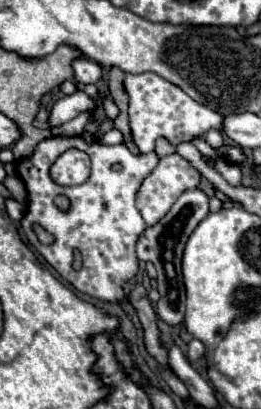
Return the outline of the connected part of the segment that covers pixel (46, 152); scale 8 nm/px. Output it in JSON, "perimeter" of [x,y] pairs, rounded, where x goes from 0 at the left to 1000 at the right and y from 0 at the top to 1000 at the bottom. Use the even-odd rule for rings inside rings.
{"perimeter":[[[192,335],[146,350],[138,369],[115,384],[61,394],[61,423],[107,462],[107,516],[84,535],[84,560],[115,599],[130,599],[146,619],[161,619],[161,628],[238,672],[238,682],[284,697],[291,711],[383,736],[467,736],[467,697],[529,663],[529,628],[513,609],[536,570],[559,560],[552,535],[513,506],[513,477],[529,472],[529,447],[544,447],[544,438],[575,428],[598,403],[605,379],[590,369],[559,379],[513,379],[467,350],[337,355],[314,335]],[[261,364],[307,364],[352,394],[352,423],[314,452],[238,457],[207,447],[192,428],[192,408],[207,403],[207,394]],[[429,403],[460,403],[460,413],[429,413]],[[222,477],[261,477],[276,496],[261,516],[230,516],[207,501],[207,487]],[[138,545],[215,579],[199,599],[161,599],[146,589],[123,560]],[[284,609],[299,609],[322,633],[307,663],[276,658]]]}

